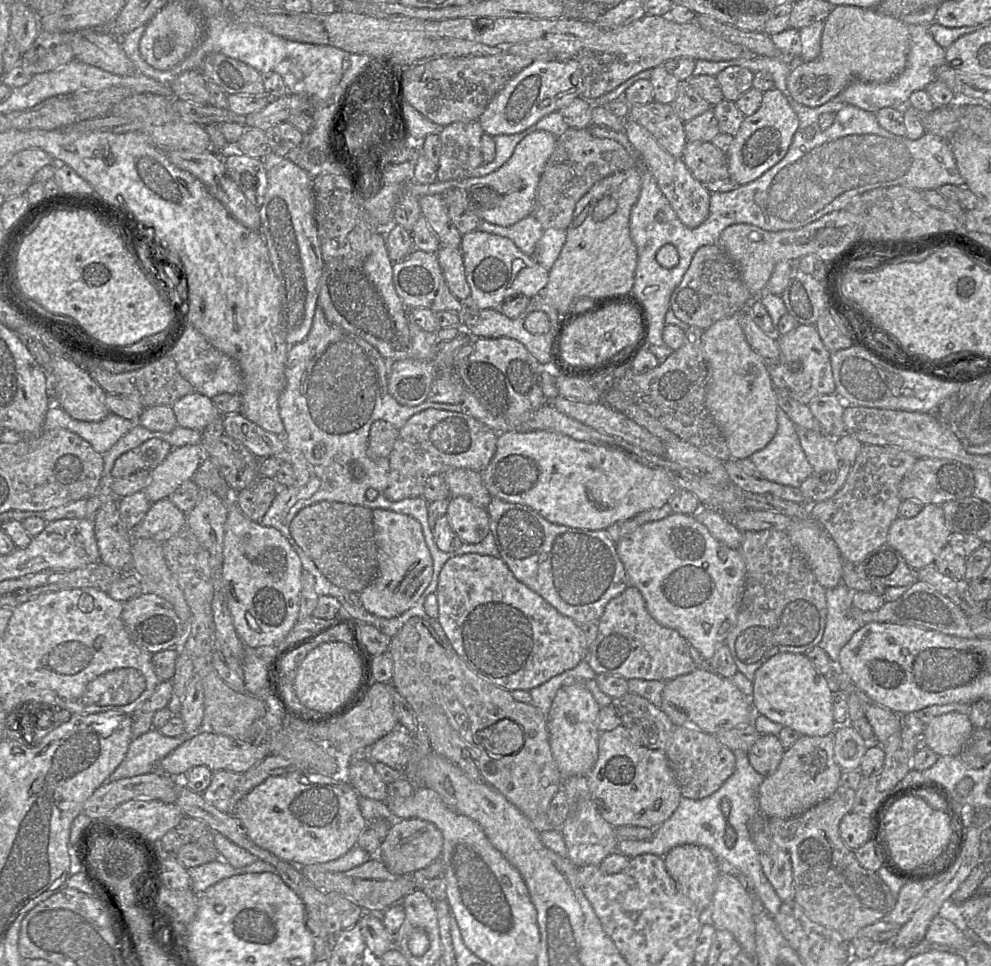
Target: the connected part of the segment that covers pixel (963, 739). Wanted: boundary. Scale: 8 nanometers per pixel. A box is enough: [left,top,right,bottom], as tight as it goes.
[924,712,974,757]

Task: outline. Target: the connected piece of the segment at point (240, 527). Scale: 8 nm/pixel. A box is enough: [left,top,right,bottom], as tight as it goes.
[222,500,303,648]

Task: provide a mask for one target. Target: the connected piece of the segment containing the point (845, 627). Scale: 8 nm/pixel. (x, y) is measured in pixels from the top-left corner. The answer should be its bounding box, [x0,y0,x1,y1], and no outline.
[820,582,863,662]

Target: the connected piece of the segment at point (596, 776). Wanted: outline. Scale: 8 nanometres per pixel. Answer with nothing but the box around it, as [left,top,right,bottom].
[587,725,682,829]

